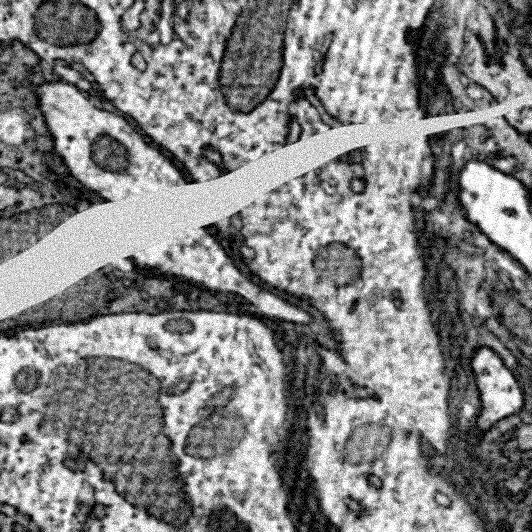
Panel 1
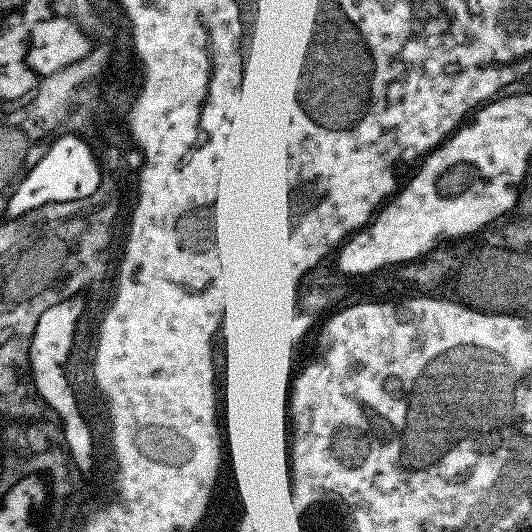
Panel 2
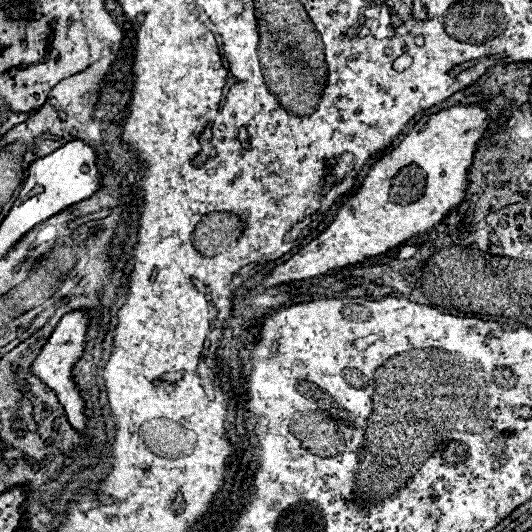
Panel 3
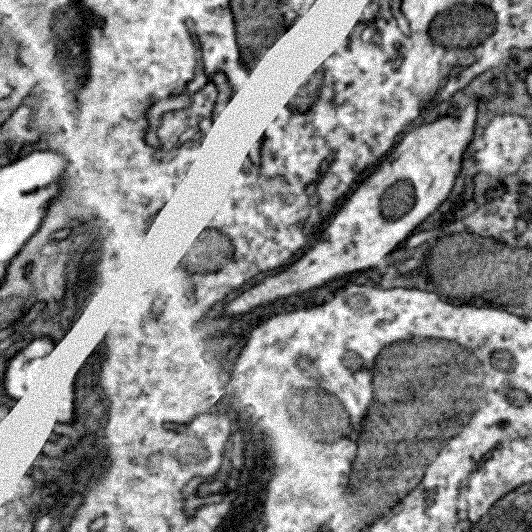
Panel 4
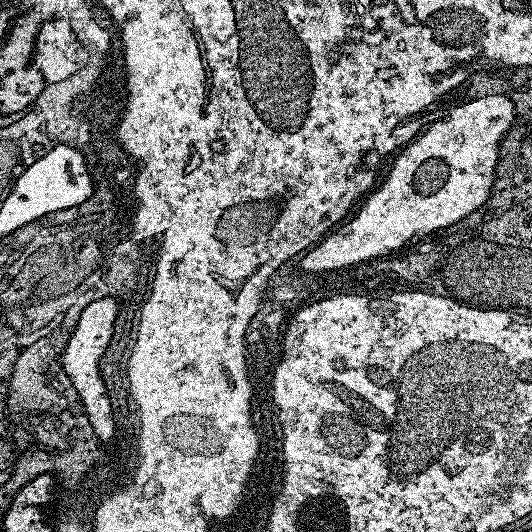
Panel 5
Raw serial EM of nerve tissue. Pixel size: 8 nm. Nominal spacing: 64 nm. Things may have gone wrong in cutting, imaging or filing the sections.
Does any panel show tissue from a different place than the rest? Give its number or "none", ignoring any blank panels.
none

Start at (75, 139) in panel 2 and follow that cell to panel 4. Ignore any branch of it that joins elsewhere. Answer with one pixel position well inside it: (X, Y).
(21, 193)

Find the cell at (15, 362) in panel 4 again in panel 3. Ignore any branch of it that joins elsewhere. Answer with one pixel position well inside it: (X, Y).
(56, 366)

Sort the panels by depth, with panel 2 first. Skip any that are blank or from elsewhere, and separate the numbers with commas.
2, 5, 3, 1, 4

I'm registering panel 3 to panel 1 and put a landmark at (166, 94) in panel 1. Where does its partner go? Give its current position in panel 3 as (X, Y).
(374, 91)

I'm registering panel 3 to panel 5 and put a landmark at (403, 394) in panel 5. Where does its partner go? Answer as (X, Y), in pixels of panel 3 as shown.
(385, 401)

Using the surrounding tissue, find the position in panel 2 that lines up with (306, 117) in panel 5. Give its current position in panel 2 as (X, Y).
(361, 109)

